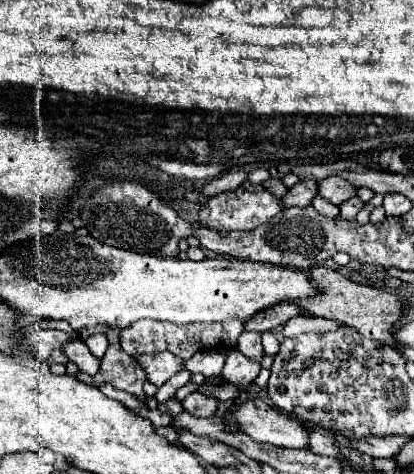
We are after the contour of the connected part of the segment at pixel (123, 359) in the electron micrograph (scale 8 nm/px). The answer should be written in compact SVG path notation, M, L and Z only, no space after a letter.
M108 327L108 351L102 357L100 363L100 371L90 377L84 373L78 373L78 379L90 383L90 385L100 385L100 383L110 383L116 389L122 389L126 393L134 393L138 397L144 397L144 383L146 379L146 371L136 363L134 357L130 357L128 353L122 351L120 347L120 331L118 327Z

